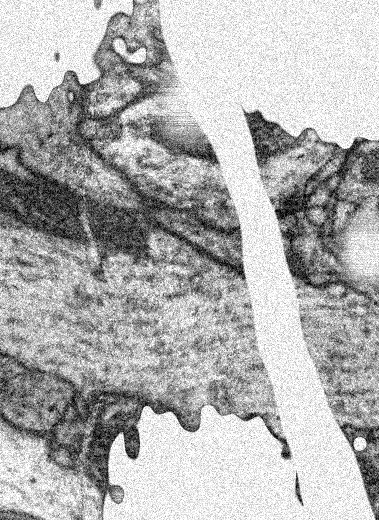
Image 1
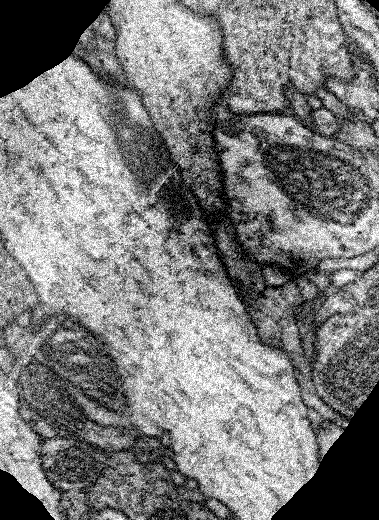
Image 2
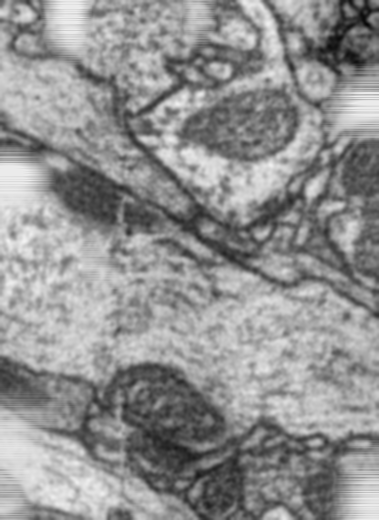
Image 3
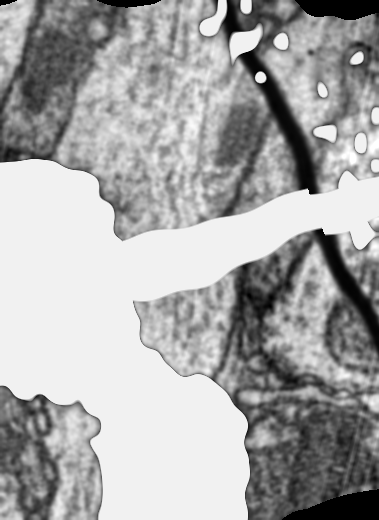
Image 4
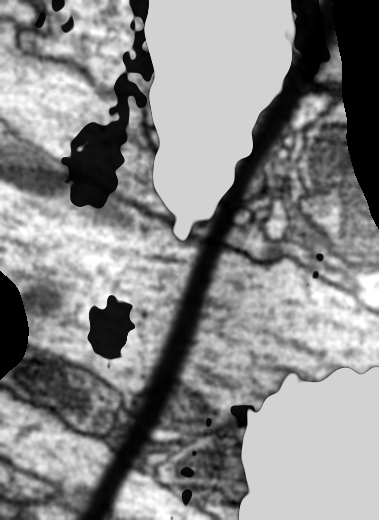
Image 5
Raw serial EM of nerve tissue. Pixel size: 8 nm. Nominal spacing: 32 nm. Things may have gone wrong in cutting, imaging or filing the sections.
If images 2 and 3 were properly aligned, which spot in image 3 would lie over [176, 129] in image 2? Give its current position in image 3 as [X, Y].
[101, 155]

